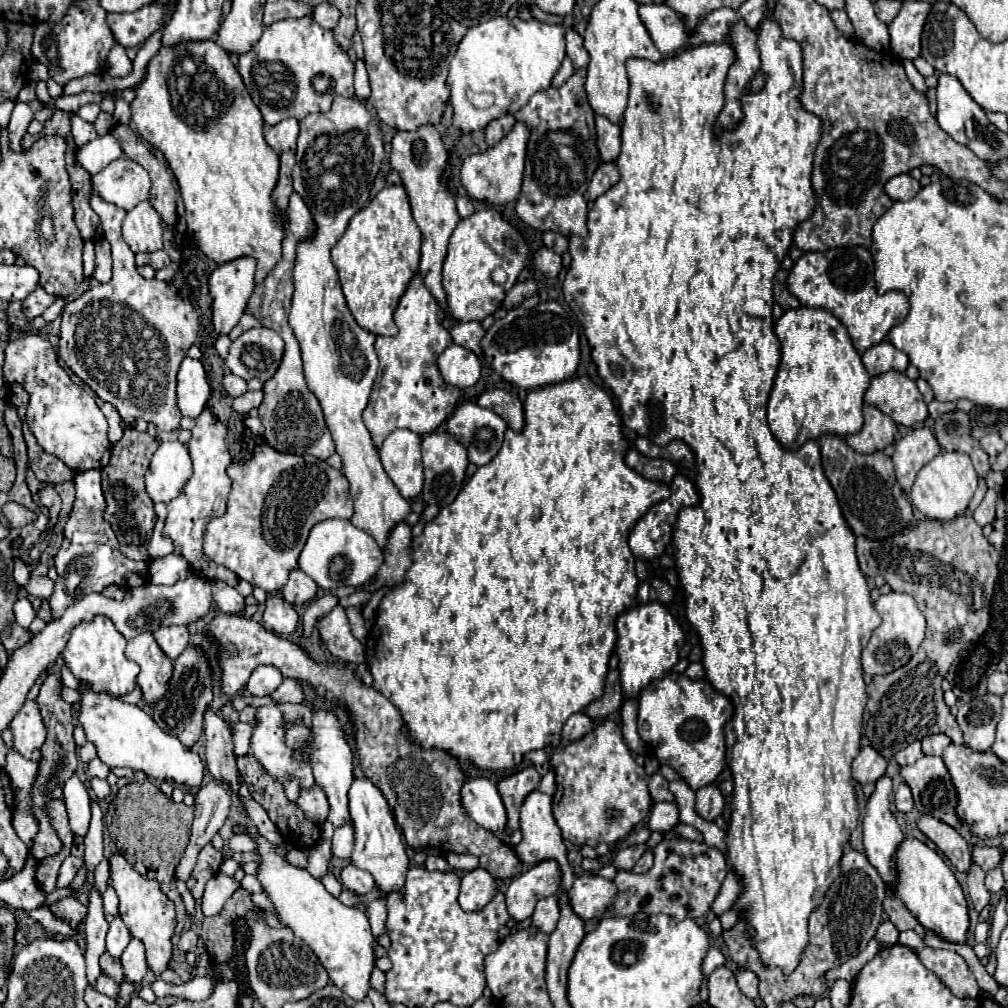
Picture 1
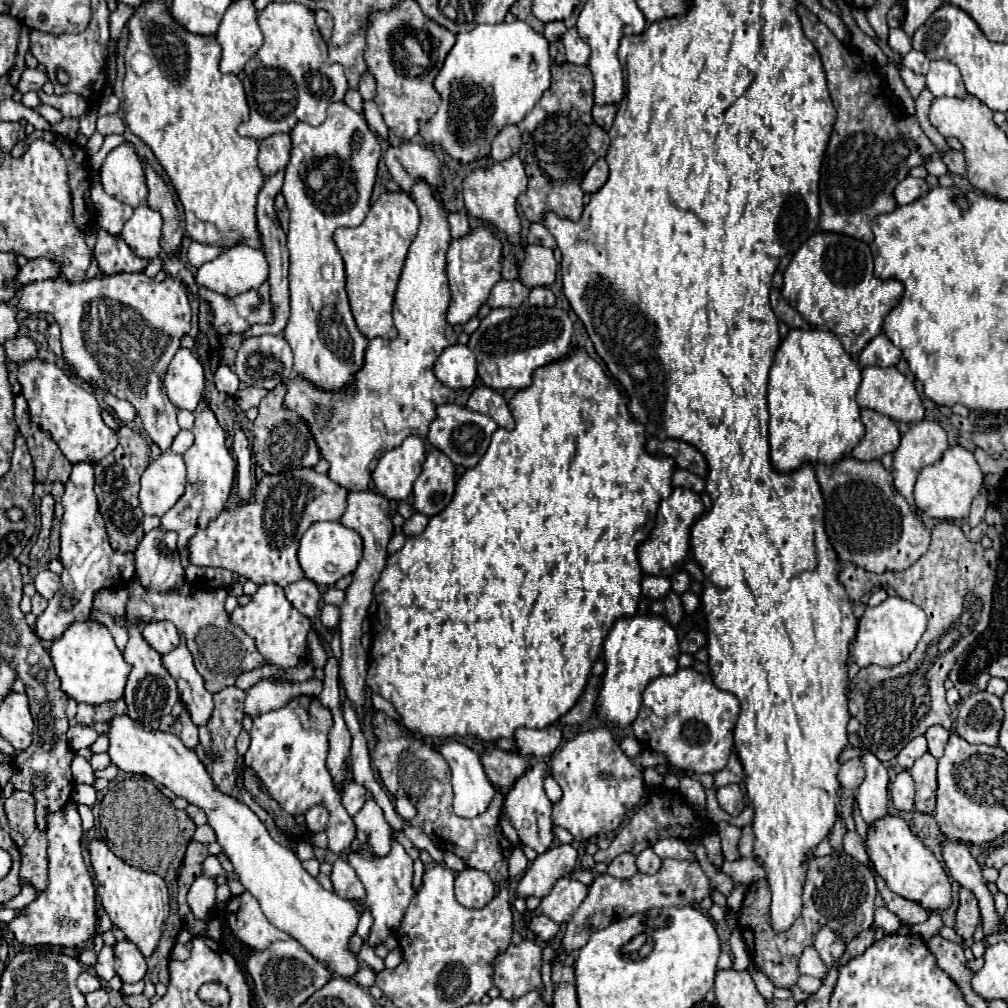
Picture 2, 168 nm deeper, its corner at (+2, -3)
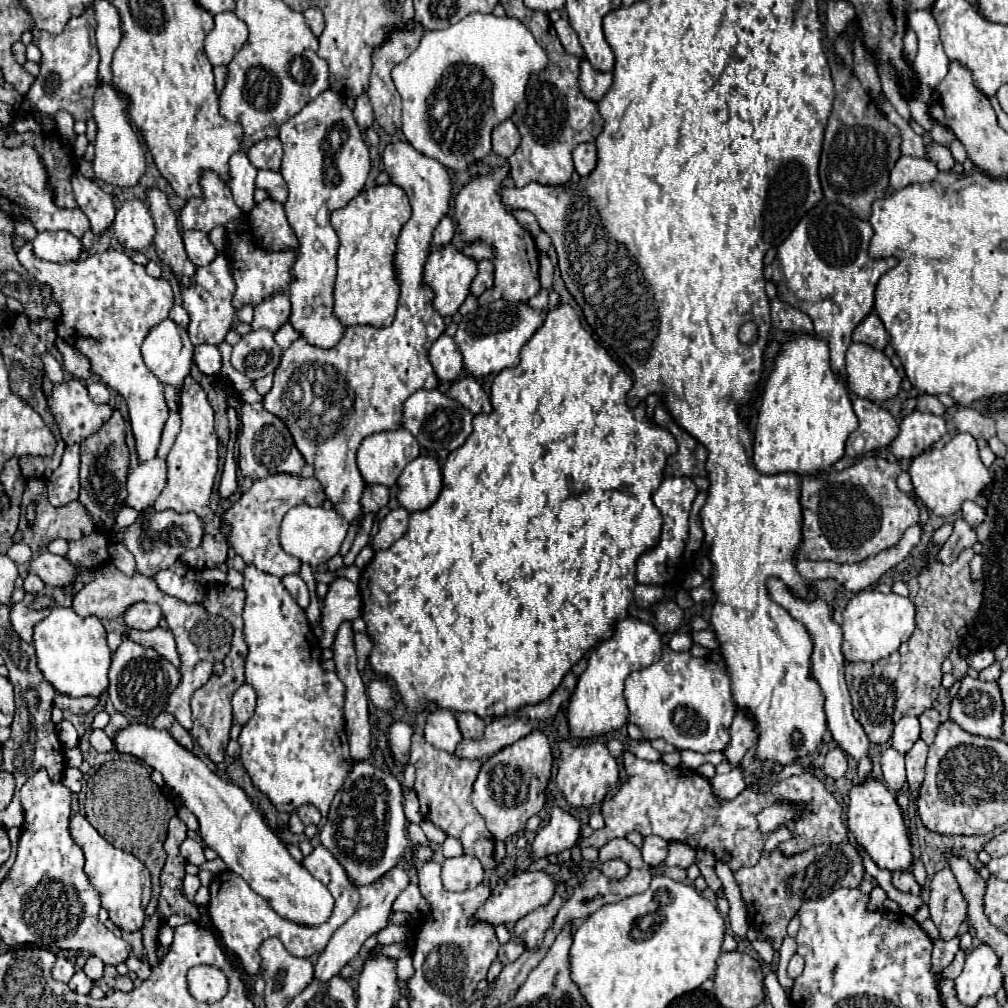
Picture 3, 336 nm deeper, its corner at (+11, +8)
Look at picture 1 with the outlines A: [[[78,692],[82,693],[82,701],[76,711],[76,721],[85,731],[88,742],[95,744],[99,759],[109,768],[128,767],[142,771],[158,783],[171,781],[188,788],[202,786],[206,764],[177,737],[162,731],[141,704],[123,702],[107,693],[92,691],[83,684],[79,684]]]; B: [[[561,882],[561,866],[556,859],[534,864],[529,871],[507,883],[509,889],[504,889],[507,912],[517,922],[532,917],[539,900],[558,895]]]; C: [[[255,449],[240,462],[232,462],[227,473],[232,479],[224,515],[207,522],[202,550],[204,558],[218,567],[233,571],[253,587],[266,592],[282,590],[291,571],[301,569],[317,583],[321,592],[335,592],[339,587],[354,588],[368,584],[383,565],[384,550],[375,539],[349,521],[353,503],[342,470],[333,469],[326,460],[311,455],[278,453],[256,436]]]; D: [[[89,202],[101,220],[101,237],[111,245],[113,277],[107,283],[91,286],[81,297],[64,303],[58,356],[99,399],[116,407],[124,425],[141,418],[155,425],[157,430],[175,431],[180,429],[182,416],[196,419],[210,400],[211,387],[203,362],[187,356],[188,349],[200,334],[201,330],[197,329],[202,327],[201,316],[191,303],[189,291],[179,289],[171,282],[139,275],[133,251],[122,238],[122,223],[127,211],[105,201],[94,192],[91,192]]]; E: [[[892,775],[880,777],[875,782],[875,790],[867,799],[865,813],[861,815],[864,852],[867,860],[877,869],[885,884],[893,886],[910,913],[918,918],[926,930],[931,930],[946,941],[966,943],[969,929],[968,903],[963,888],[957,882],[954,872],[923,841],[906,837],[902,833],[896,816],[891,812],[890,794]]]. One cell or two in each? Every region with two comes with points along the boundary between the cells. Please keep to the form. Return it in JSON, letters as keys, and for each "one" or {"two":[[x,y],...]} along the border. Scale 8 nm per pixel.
{"A":"one","B":"one","C":{"two":[[348,520],[333,517],[317,522],[310,529],[300,550],[297,558],[298,567]]},"D":{"two":[[186,356],[180,361],[175,378],[176,404],[178,411],[182,415]]},"E":{"two":[[906,837],[896,846],[894,851],[895,882],[893,886]]}}

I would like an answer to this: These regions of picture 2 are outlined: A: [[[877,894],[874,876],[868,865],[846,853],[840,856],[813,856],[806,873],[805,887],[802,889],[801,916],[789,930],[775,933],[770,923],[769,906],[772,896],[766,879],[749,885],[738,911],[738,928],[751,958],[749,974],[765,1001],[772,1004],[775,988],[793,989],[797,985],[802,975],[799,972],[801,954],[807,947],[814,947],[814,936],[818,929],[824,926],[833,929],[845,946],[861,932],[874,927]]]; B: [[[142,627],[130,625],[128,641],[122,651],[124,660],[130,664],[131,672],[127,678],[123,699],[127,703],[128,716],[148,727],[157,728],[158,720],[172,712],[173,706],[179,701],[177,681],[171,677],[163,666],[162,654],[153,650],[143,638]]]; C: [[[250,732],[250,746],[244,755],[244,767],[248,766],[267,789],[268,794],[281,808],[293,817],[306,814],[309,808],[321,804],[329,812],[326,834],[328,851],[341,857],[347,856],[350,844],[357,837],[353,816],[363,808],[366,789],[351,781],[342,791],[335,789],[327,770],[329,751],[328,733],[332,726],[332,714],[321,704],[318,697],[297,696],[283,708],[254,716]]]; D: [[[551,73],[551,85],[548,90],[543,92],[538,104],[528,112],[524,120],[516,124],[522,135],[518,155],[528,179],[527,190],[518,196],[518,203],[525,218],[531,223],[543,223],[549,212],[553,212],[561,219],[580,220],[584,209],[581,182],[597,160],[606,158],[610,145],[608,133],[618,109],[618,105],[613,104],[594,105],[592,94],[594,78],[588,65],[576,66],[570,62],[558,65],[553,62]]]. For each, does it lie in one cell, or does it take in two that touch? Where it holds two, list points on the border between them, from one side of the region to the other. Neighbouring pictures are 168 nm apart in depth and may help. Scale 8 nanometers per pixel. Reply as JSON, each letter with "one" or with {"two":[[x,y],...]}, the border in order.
{"A":{"two":[[751,963],[764,975],[775,987]]},"B":"one","C":{"two":[[340,791],[341,803],[351,817]]},"D":{"two":[[594,105],[591,109],[592,119],[608,132]]}}

